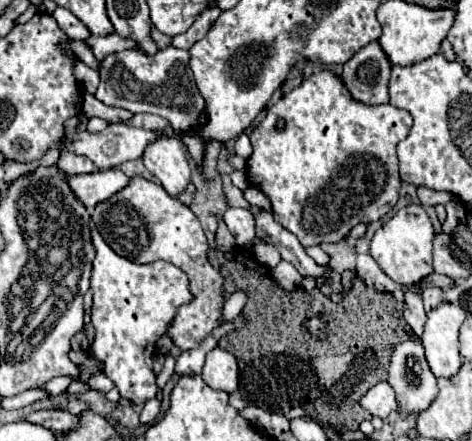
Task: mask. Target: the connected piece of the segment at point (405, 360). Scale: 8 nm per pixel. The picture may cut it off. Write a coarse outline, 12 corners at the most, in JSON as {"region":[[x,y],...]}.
{"region":[[409,339],[391,355],[387,383],[397,413],[425,411],[437,377],[421,343]]}

